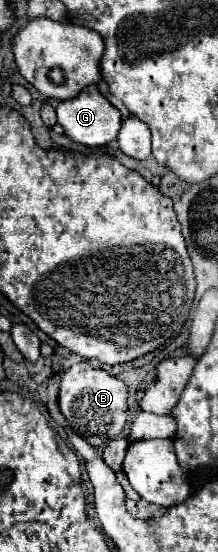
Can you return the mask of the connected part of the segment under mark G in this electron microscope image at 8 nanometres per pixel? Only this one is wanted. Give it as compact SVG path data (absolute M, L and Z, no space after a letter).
M90 85L86 89L82 89L82 93L78 93L78 97L70 99L70 101L62 101L56 109L58 113L58 123L64 127L66 135L80 143L80 145L88 145L88 147L100 147L106 145L110 141L114 141L118 137L118 129L120 129L120 113L114 105L110 105L98 91L96 85Z

